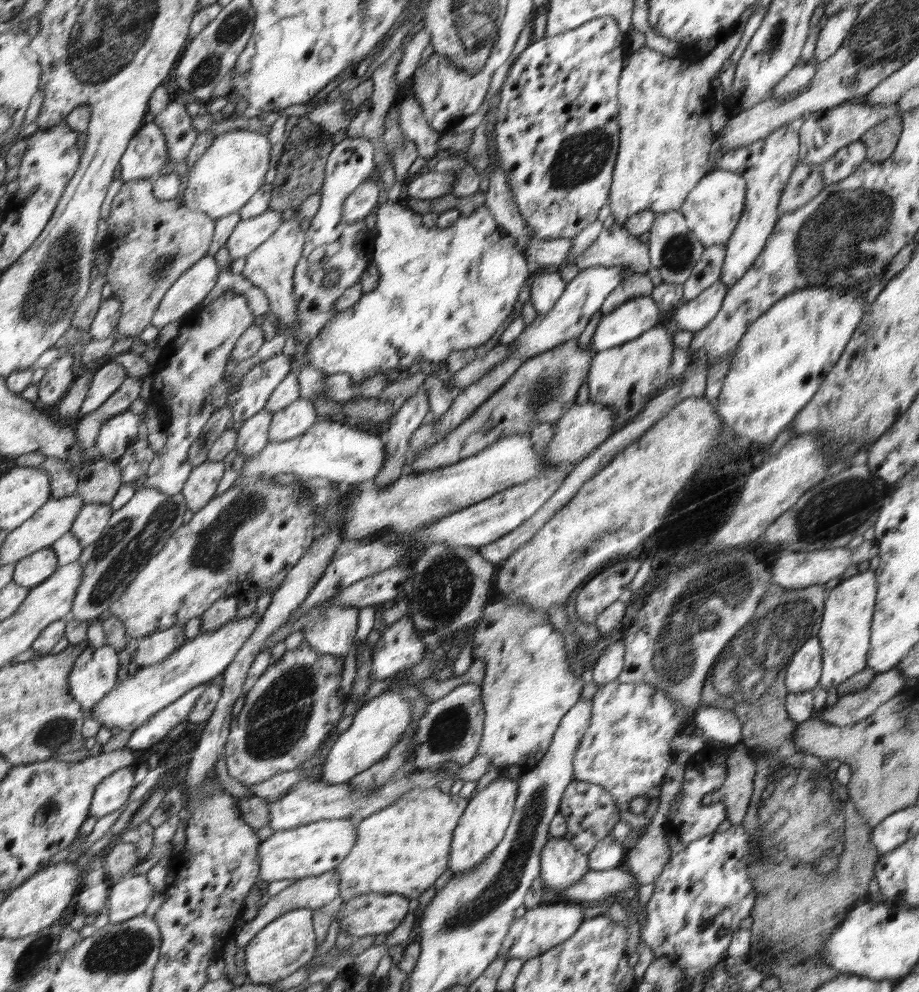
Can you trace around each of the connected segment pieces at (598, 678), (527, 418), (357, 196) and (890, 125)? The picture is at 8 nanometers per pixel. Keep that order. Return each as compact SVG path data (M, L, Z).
M618 640L600 655L593 666L593 681L597 686L602 687L610 682L616 682L620 673L622 673L625 658L624 640Z
M574 337L528 359L500 390L475 409L474 414L448 432L442 442L414 457L409 473L436 471L438 467L459 463L494 445L496 441L512 435L533 435L539 424L562 419L576 405L578 389L587 380L597 353L592 346L590 350L582 349L578 345L578 337Z
M366 179L360 187L356 188L355 192L348 196L343 207L343 221L352 224L352 222L365 219L376 207L379 192L380 188L374 179Z
M894 114L859 138L866 145L866 159L869 162L879 163L892 155L902 132L902 123L902 116Z

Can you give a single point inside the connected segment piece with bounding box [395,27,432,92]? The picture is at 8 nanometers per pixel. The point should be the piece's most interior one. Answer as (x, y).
(412, 51)

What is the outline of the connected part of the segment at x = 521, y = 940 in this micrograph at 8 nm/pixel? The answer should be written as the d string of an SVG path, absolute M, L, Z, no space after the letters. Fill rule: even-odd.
M554 902L551 905L539 905L536 908L525 909L521 913L520 920L512 924L512 928L504 940L504 948L509 959L524 959L525 961L534 959L535 956L542 955L543 952L550 951L551 948L558 947L559 944L575 935L583 924L584 908L576 906L570 902Z

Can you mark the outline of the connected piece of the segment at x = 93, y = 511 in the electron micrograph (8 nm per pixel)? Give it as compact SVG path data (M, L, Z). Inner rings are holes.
M86 503L72 533L80 539L84 548L98 543L109 528L115 511L110 503Z

